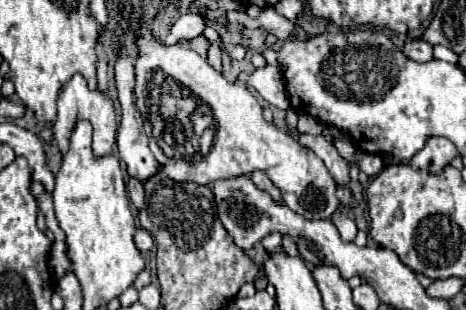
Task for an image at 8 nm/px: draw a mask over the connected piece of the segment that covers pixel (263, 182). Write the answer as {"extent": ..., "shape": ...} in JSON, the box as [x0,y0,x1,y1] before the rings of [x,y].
{"extent":[250,173,282,203],"shape":[[[252,173],[250,179],[254,181],[254,185],[256,185],[260,191],[270,193],[270,197],[272,197],[276,203],[282,203],[282,195],[280,195],[280,191],[278,191],[278,189],[274,187],[274,183],[266,177],[266,173]]]}

